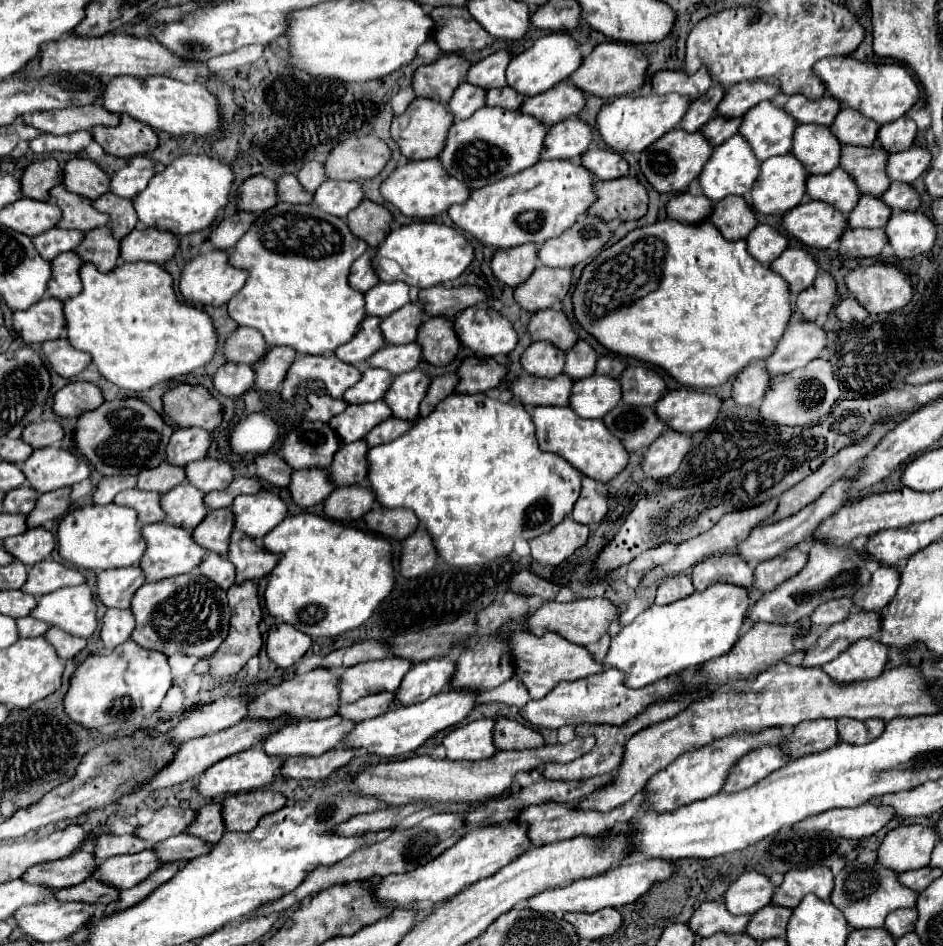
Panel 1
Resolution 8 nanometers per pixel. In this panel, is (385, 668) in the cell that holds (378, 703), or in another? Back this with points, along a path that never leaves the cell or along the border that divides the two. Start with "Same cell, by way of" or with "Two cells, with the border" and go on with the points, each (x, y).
Two cells, with the border (342, 703), (357, 702), (357, 700), (360, 700), (361, 698), (372, 696), (373, 694), (378, 694), (379, 692), (396, 692)

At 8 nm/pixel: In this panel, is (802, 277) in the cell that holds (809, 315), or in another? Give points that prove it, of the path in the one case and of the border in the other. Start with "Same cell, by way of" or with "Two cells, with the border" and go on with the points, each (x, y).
Two cells, with the border (793, 304), (794, 301), (796, 301), (796, 297), (803, 290), (806, 290), (807, 288), (810, 288), (813, 285), (815, 278), (819, 275), (820, 272)

